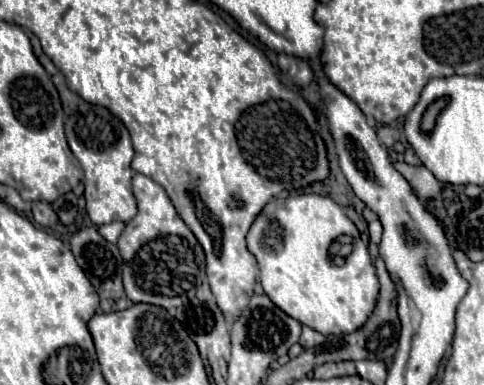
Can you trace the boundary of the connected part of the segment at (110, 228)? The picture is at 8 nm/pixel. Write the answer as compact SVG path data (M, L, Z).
M114 221L114 223L108 223L108 225L98 227L98 233L100 233L106 241L112 241L112 243L118 241L118 237L120 237L122 231L124 231L124 223L122 223L122 221Z

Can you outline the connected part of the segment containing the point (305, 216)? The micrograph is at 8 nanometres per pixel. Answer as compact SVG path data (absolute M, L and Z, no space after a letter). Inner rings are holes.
M292 193L288 199L272 199L262 213L256 217L248 231L248 249L254 253L260 267L260 283L270 301L280 307L286 315L316 329L324 335L352 333L368 321L378 297L378 279L368 247L362 243L356 225L344 215L344 209L330 197L314 193ZM340 239L340 253L330 251L332 243Z

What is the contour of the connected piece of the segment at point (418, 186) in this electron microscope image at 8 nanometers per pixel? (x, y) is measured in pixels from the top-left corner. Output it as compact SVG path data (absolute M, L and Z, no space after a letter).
M394 163L396 169L408 179L408 183L416 189L416 193L420 195L420 199L432 199L436 195L440 195L444 183L440 183L424 165L420 167L412 167L408 163Z

